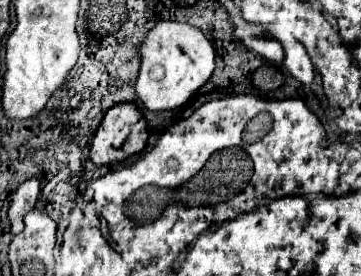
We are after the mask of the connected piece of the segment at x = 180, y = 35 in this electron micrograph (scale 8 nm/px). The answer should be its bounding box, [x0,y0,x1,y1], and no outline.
[136,21,214,111]

